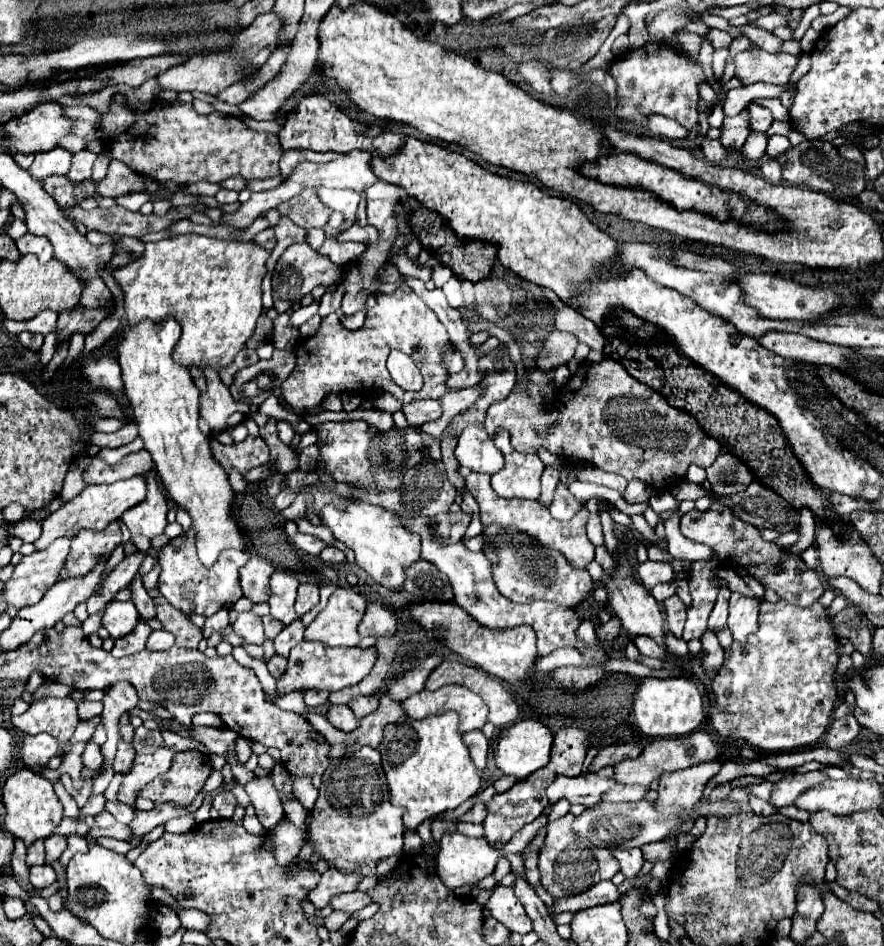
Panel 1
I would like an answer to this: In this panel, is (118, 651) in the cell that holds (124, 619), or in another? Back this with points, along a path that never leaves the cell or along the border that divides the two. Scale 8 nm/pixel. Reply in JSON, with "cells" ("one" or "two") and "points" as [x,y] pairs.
{"cells":"two","points":[[115,640],[123,638],[125,635],[129,635],[129,633],[132,633],[135,630],[136,624],[138,624],[138,622],[141,619]]}

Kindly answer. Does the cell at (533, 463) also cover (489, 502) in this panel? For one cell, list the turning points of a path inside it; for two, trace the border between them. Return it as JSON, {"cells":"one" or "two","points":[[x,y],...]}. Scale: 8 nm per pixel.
{"cells":"two","points":[[490,476],[490,482],[493,486],[493,489],[495,490],[495,493],[497,495],[500,495],[501,497],[539,500]]}

